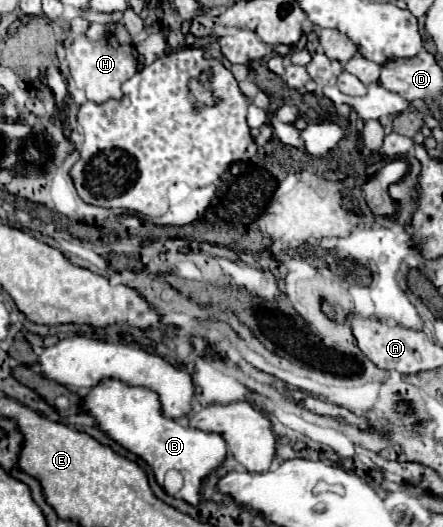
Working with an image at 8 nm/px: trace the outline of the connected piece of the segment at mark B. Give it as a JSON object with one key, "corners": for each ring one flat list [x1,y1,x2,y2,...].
{"corners":[[101,380,101,384,93,386,81,402,81,410,85,410,97,422,97,428,101,432,109,434,109,438,117,440,125,450,143,458,153,468,159,486,163,486,167,470,179,470,183,476,183,488,179,490,179,498,193,506,199,504,201,480,211,470,215,470,227,454,225,440,219,434,179,426,175,420,161,414,161,404,155,392,139,386,127,386,119,380]]}

